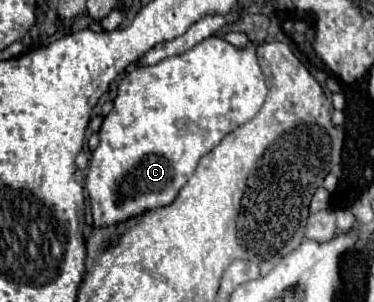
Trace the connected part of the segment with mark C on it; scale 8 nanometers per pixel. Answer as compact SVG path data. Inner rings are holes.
M212 36L184 54L164 58L152 66L134 66L124 74L114 98L114 108L102 122L100 144L90 156L86 176L86 190L96 228L114 226L148 210L172 204L190 174L194 174L202 154L208 154L230 130L258 114L268 88L254 50L256 44L234 48L226 40Z

